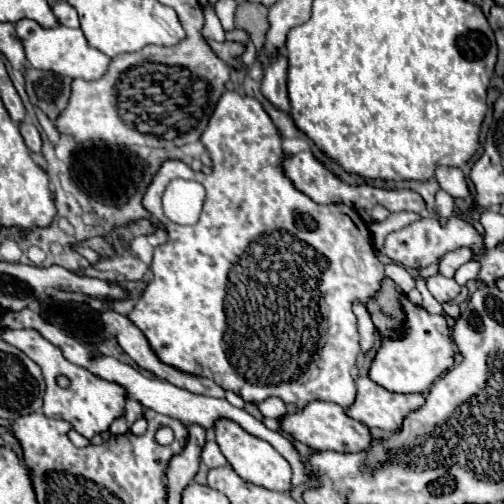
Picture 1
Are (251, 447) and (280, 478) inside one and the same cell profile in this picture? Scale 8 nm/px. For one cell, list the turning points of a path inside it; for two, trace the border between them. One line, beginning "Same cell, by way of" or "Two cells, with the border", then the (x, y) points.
Same cell, by way of (280, 465)

